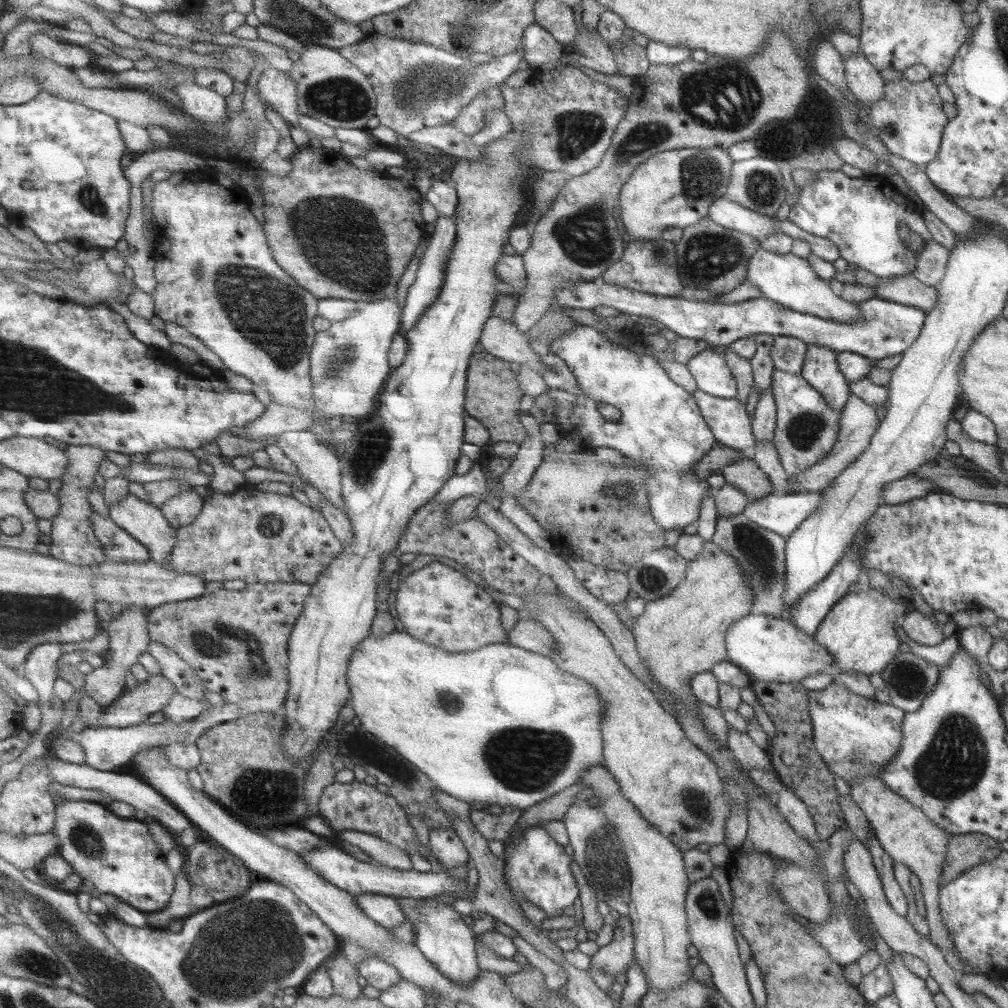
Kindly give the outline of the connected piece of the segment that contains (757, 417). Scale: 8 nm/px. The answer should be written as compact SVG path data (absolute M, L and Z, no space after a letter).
M767 387L767 391L758 397L753 418L750 419L751 433L755 437L755 443L774 440L775 416L775 401L773 401L771 389Z

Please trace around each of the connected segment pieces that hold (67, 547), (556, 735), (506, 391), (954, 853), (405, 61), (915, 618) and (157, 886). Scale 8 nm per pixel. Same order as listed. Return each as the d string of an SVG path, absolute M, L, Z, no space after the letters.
M68 445L65 453L70 458L70 466L66 470L59 494L62 503L61 513L53 520L50 554L77 566L87 566L87 568L101 566L108 558L90 522L93 508L88 498L90 496L88 490L92 488L95 474L99 473L99 464L102 460L107 460L107 456L105 450L91 445Z
M393 631L385 637L369 635L355 647L347 676L353 692L350 702L357 710L357 722L417 765L437 783L440 790L468 803L477 801L482 804L497 804L502 808L515 806L527 810L577 784L581 780L583 769L603 762L602 730L599 726L599 721L603 718L603 700L599 698L595 688L589 686L583 678L561 670L559 664L550 656L535 654L510 642L491 643L475 651L451 652L423 642L407 631Z
M487 352L475 353L472 358L472 366L468 374L466 409L469 415L479 419L490 432L492 442L517 442L520 445L527 440L527 429L521 420L521 398L525 396L525 390L519 387L517 373L511 370L510 362L497 358Z
M979 833L951 835L947 841L939 885L955 880L962 870L991 861L1000 850L1000 843L987 835Z
M373 32L357 45L339 49L338 52L363 71L377 93L376 117L380 124L396 134L408 138L411 134L429 127L450 124L461 115L463 108L471 105L477 94L491 86L503 85L517 72L519 62L526 60L527 52L520 47L516 52L497 55L490 62L475 64L461 55L439 49L427 43L417 43L405 38L391 38Z
M915 609L907 611L899 623L903 632L917 644L935 646L945 638L941 627L931 615L920 614Z
M69 800L56 805L56 826L54 833L61 839L59 854L65 857L80 876L92 882L94 890L114 895L143 912L157 914L165 910L174 894L176 875L167 862L167 853L161 852L153 840L149 826L137 818L121 818L108 805L87 800Z

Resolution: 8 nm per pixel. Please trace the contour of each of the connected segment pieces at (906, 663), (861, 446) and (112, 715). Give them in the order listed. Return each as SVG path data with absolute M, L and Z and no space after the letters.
M897 651L891 661L879 672L879 676L882 676L885 684L888 702L903 710L904 713L915 712L919 708L921 699L935 688L939 667L910 652Z
M850 394L841 410L841 416L839 417L839 433L837 433L837 441L833 444L832 450L824 456L823 460L819 460L810 468L798 474L788 476L786 492L795 493L806 491L817 493L827 489L831 486L832 481L845 468L848 468L849 464L869 446L871 435L875 432L878 424L879 420L875 410L873 410L873 406L869 406L867 402L863 402L858 396Z
M151 675L149 681L138 683L133 691L127 690L117 701L104 708L100 724L103 728L129 726L146 722L146 717L163 710L179 690L166 676Z

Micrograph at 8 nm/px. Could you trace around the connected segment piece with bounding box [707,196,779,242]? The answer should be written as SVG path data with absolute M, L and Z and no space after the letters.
M726 196L711 202L707 217L723 228L743 232L759 242L779 232L775 226L775 217L747 210L731 202Z

